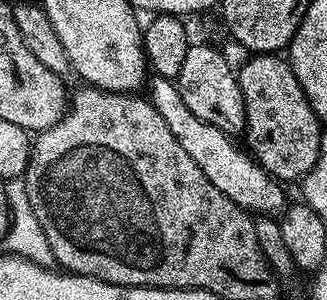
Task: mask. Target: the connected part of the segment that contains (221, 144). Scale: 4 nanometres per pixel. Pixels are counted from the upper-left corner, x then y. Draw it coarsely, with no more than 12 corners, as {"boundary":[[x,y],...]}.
{"boundary":[[153,74],[147,97],[227,200],[277,216],[286,187]]}

